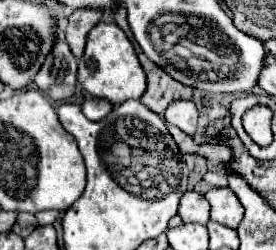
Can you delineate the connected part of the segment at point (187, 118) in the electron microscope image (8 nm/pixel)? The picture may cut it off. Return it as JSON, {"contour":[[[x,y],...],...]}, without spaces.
{"contour":[[[176,100],[172,102],[166,112],[164,112],[166,120],[174,126],[178,126],[180,130],[184,130],[186,134],[194,134],[196,126],[198,126],[198,108],[192,100]]]}

